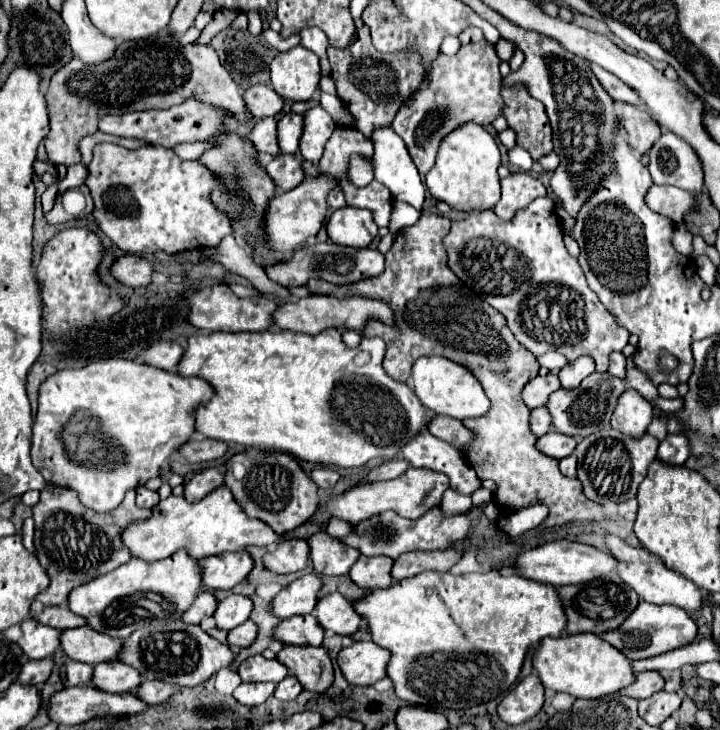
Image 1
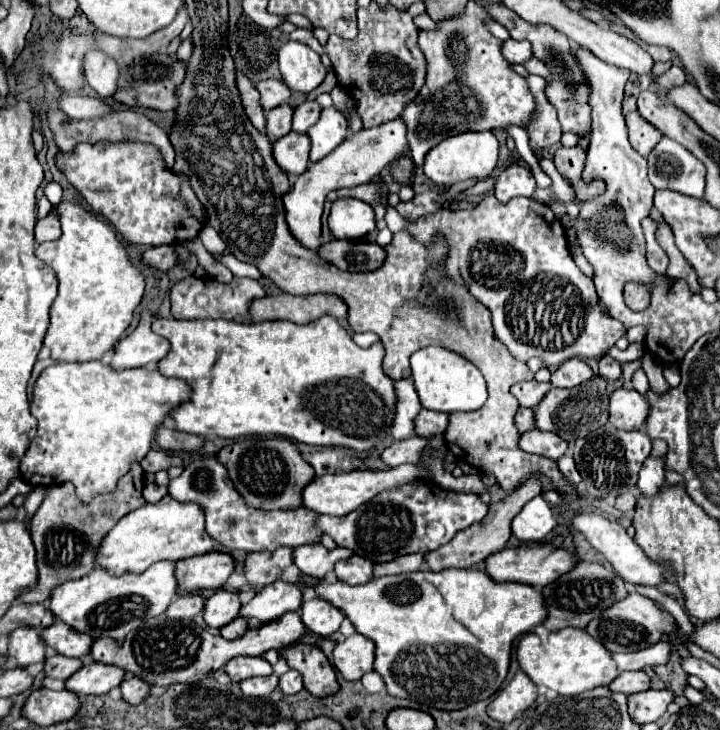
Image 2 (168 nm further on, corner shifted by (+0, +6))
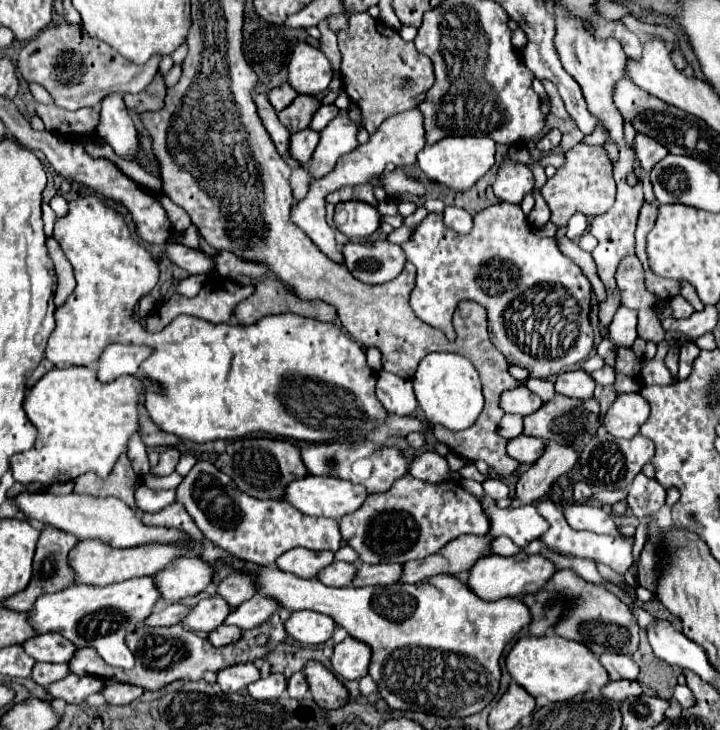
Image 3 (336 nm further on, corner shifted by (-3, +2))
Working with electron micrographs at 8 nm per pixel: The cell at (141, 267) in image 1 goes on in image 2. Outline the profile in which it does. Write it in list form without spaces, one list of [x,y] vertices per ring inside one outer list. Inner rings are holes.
[[[170,246],[148,248],[146,252],[142,252],[142,264],[150,266],[150,268],[156,268],[160,272],[168,272],[176,264],[174,248],[170,248]]]

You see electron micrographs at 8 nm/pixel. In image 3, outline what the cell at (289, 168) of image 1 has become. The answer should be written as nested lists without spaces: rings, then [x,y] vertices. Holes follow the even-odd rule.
[[[311,128],[295,132],[291,134],[291,156],[295,158],[295,162],[305,166],[311,160],[311,154],[315,152],[317,144],[319,144],[319,132]]]

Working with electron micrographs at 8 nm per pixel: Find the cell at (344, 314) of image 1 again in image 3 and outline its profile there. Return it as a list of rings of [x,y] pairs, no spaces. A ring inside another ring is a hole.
[[[273,278],[257,282],[255,292],[243,302],[239,302],[239,306],[235,306],[233,316],[239,320],[239,324],[255,324],[265,316],[285,312],[315,318],[321,322],[333,322],[335,318],[335,308],[319,300],[301,300],[283,282]]]

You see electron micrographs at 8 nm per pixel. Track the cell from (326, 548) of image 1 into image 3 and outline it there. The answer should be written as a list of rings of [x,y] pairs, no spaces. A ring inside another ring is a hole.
[[[295,548],[283,554],[275,564],[283,572],[291,572],[299,578],[315,578],[319,570],[333,562],[333,552],[315,552],[307,548]]]

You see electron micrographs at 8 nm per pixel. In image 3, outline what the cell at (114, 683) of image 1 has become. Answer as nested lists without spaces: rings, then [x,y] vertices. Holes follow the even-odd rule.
[[[67,674],[67,678],[49,684],[47,692],[51,694],[51,698],[61,698],[67,704],[79,704],[83,702],[85,696],[99,692],[101,686],[103,686],[101,678],[91,678],[91,676],[79,678],[77,674]]]

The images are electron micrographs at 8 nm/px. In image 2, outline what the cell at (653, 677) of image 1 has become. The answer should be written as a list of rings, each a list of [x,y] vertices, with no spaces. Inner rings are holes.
[[[636,670],[636,672],[620,672],[620,676],[610,684],[610,690],[614,692],[622,692],[626,696],[636,694],[636,692],[644,692],[650,688],[650,676],[644,670]]]

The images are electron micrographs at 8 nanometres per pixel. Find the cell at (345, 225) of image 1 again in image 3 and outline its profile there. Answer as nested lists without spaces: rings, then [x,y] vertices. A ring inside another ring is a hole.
[[[347,200],[347,202],[339,202],[335,206],[333,222],[335,222],[337,230],[341,230],[349,240],[361,242],[379,228],[381,214],[375,206],[371,206],[367,202]]]

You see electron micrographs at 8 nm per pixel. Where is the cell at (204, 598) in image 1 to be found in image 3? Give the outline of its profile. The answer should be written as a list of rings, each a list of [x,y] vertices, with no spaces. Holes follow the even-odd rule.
[[[169,604],[167,608],[163,608],[161,612],[153,612],[147,620],[145,626],[171,626],[171,624],[179,624],[179,620],[183,618],[183,614],[187,614],[189,606],[183,604]]]

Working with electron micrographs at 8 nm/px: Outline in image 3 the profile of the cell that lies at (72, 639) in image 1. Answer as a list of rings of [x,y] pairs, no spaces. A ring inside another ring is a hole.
[[[61,634],[33,636],[21,646],[35,662],[69,662],[75,652],[75,646],[71,646],[71,642],[67,642]]]

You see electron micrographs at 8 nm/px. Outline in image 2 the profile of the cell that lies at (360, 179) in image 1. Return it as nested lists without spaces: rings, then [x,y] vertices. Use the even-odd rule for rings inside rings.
[[[402,118],[384,122],[382,126],[376,126],[372,130],[360,130],[352,136],[348,136],[328,158],[322,158],[320,162],[312,162],[304,174],[298,176],[294,186],[282,196],[286,206],[286,222],[292,232],[292,236],[306,248],[316,250],[320,246],[320,232],[322,232],[322,212],[324,212],[324,200],[326,194],[344,186],[360,186],[370,182],[372,176],[378,176],[382,168],[386,168],[396,156],[408,154],[406,144],[406,130]]]

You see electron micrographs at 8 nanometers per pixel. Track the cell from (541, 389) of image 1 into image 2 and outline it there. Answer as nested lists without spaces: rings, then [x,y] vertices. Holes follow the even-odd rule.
[[[536,380],[518,382],[512,386],[512,394],[518,398],[520,406],[524,408],[534,408],[548,390],[550,390],[550,382],[536,382]]]

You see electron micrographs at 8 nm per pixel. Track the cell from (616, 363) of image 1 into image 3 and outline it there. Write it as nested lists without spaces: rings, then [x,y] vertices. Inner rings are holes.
[[[605,366],[605,368],[601,368],[601,370],[595,370],[595,372],[591,372],[591,378],[597,382],[597,384],[613,384],[615,382],[615,370],[613,368],[609,368],[609,366]]]

